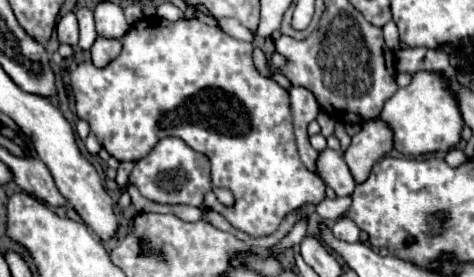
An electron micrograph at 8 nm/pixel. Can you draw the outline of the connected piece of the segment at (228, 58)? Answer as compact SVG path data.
M144 18L128 30L122 44L124 48L120 56L104 68L96 68L90 60L84 60L74 70L62 70L62 82L66 94L74 98L76 116L90 124L90 130L110 156L120 162L138 162L148 156L158 140L166 136L182 138L192 150L210 160L212 186L226 186L236 198L234 206L226 210L216 200L214 192L208 192L204 206L222 214L234 228L252 238L270 236L286 214L304 204L318 206L326 198L324 182L314 172L308 172L298 156L290 122L288 92L274 80L258 74L252 62L252 44L240 42L196 18L184 18L178 22Z

